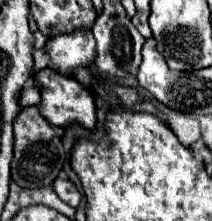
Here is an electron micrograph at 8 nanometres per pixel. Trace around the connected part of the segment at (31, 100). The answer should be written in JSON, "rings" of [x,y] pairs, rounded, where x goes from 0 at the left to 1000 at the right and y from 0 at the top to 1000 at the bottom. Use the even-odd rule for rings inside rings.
{"rings":[[[146,357],[108,403],[99,475],[137,484],[137,475],[184,475],[184,466],[193,466],[193,403],[184,403],[184,376],[165,376],[165,357]]]}

